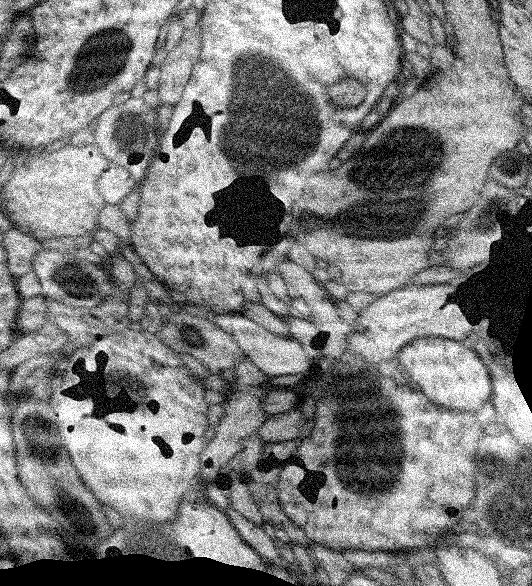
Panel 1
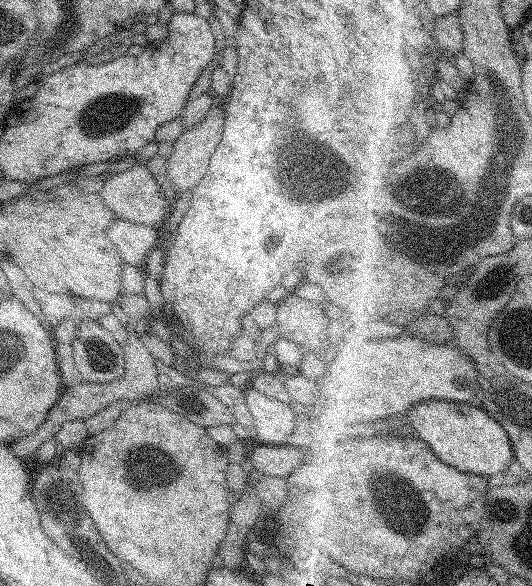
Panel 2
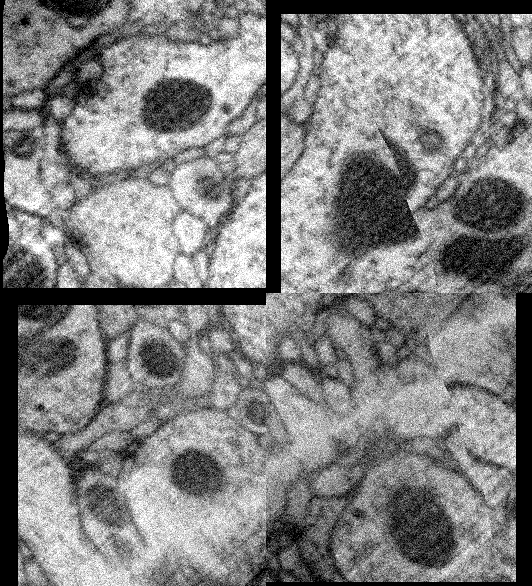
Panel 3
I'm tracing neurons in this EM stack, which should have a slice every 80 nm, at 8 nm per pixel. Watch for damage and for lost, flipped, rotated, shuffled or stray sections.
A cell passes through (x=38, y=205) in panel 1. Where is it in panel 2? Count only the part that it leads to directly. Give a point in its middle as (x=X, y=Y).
(x=52, y=235)

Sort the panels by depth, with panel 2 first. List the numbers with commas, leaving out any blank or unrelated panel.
2, 3, 1

